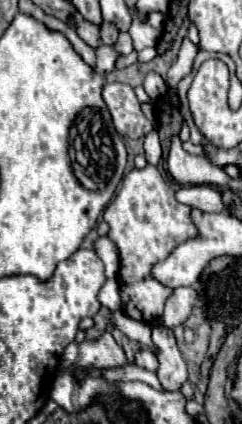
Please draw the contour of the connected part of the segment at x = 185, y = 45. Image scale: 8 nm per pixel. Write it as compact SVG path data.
M184 40L182 42L182 50L176 58L176 62L170 66L168 70L168 86L172 90L172 94L176 96L176 84L188 76L192 72L192 64L194 64L194 58L196 58L196 46L190 42L190 40Z

